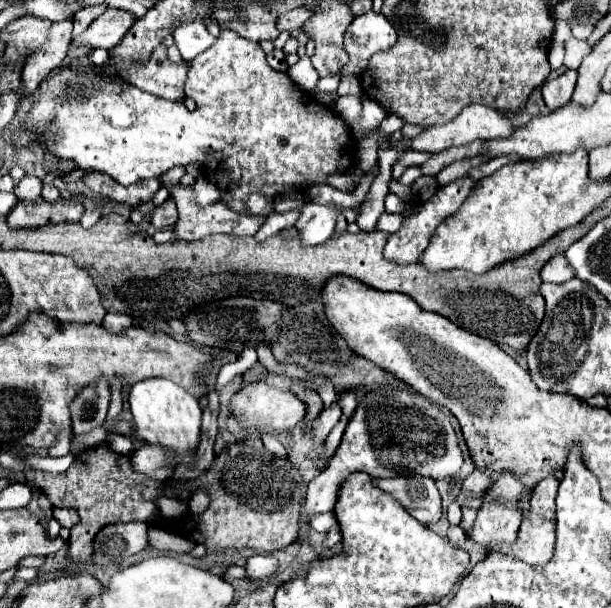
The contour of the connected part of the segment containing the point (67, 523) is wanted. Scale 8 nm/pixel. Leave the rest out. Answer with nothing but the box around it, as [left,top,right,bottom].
[54,508,79,529]

